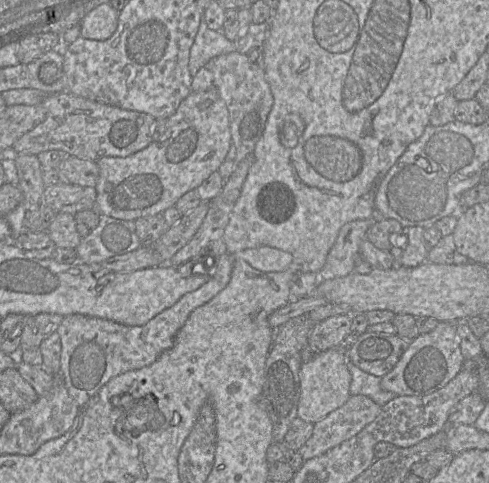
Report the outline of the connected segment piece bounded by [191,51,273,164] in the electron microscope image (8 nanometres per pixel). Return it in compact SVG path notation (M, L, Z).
M237 51L221 54L210 59L192 78L194 92L216 89L225 101L230 117L231 140L236 147L235 163L253 153L263 134L268 115L273 106L273 95L262 66L252 63L247 54Z

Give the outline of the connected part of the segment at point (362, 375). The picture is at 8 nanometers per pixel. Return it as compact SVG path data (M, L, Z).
M347 358L346 365L352 377L350 383L351 396L367 396L380 407L396 397L393 392L381 388L381 377L362 371Z

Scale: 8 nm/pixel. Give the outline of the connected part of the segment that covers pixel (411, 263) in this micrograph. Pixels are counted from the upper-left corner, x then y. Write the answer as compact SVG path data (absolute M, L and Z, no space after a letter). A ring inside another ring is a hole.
M405 227L392 239L392 248L389 252L396 266L416 267L427 261L429 250L424 244L424 229L423 227ZM403 234L407 237L407 244L396 243L396 238Z

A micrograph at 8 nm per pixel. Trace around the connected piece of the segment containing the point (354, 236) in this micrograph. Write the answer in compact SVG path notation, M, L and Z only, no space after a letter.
M374 219L354 220L346 223L339 231L326 262L319 271L319 279L331 280L355 272L355 257L361 242L366 238Z

